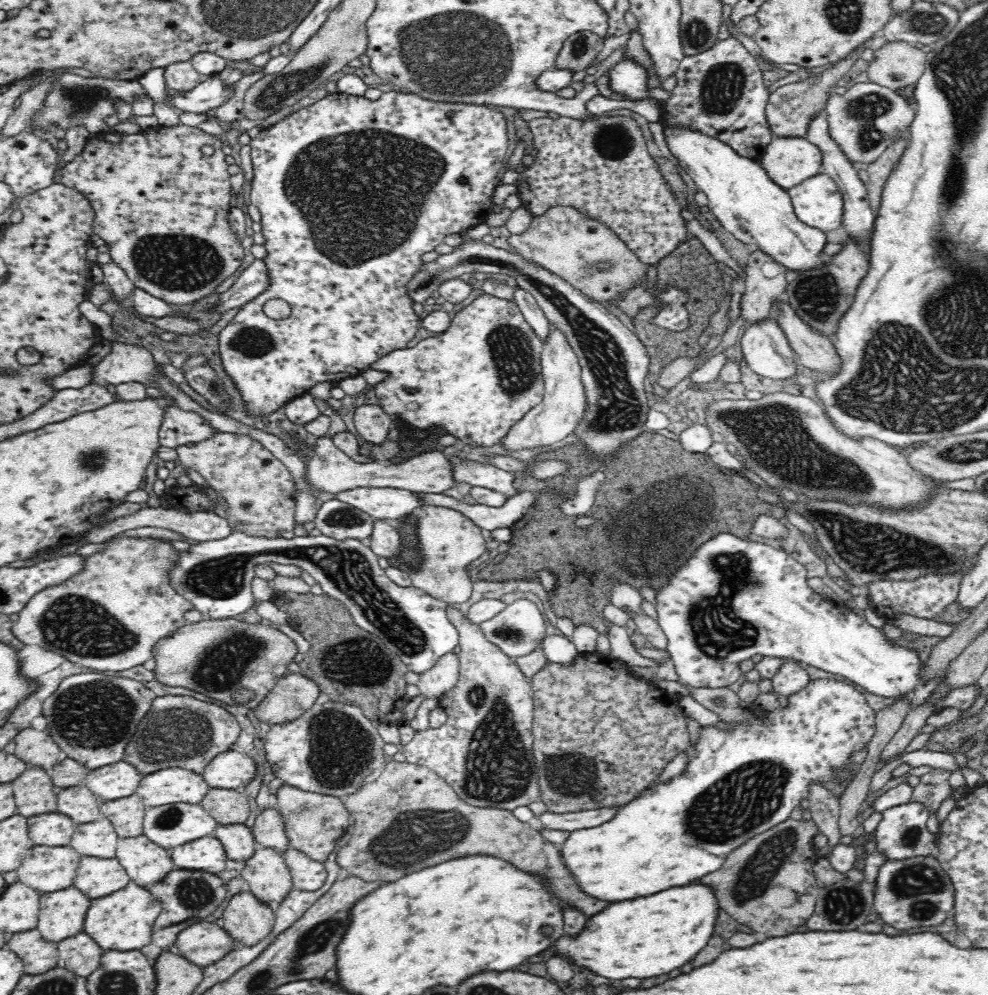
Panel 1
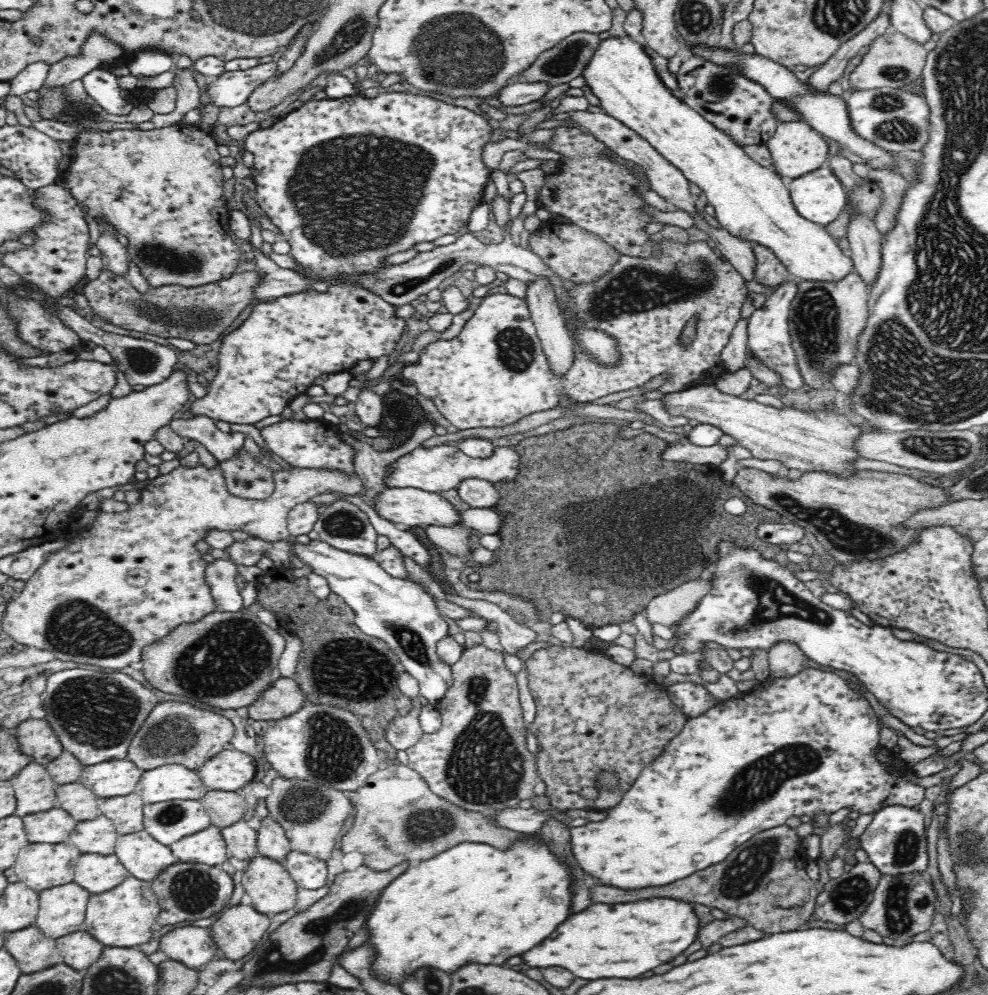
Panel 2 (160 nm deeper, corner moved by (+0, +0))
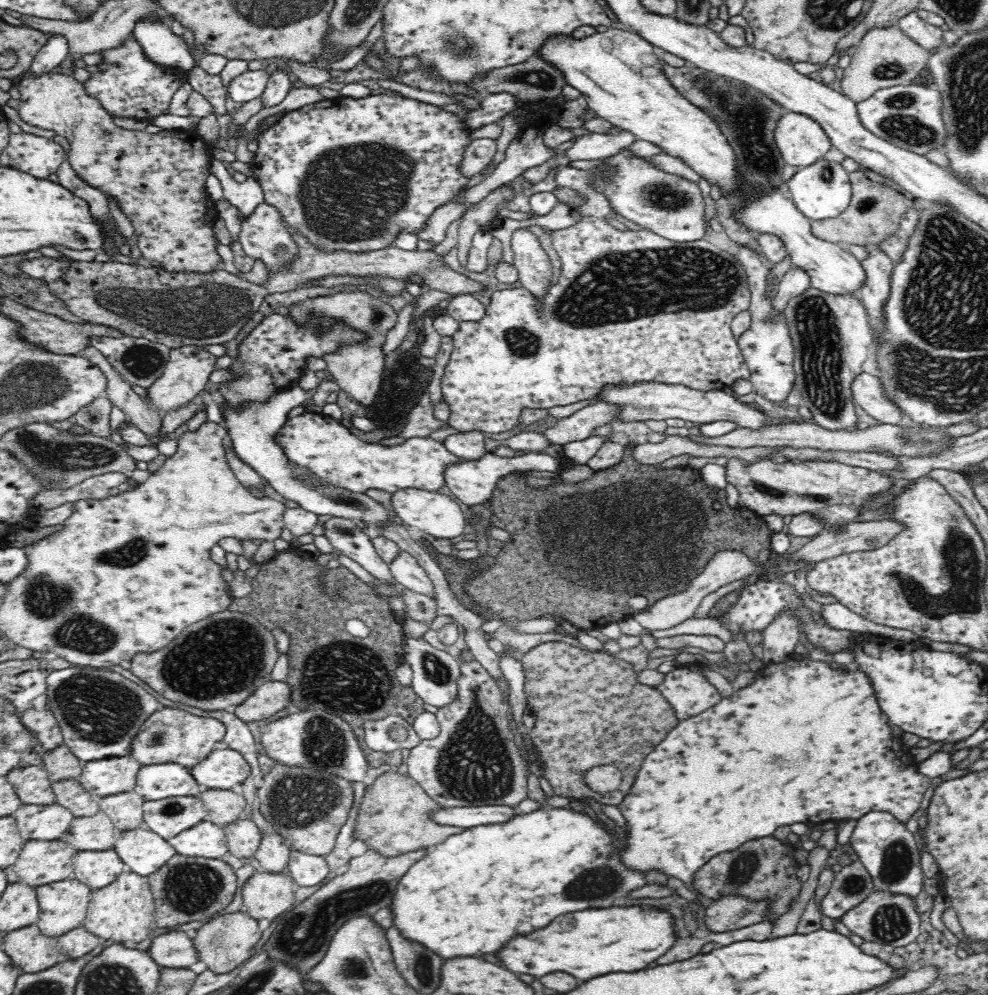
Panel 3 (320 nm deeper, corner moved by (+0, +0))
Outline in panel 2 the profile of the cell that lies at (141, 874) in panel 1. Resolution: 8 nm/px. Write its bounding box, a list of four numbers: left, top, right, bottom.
[114,829,179,882]

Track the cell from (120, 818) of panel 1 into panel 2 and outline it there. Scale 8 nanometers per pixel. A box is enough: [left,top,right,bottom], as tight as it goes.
[100,794,145,835]

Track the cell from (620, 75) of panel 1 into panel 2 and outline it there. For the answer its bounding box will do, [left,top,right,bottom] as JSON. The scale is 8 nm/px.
[580,35,854,282]

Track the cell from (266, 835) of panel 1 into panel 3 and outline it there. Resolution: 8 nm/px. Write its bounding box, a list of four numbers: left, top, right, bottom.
[252,833,292,873]

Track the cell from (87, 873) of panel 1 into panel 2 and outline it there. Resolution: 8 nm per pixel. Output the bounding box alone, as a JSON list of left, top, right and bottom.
[73,853,129,894]

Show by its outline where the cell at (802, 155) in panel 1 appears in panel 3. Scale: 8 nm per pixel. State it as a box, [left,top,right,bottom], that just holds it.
[774,111,833,167]

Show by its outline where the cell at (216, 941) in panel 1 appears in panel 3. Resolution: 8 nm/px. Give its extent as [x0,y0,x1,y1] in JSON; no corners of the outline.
[147,931,198,968]

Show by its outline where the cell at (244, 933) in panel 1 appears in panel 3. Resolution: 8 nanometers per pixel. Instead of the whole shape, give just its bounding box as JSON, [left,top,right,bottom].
[192,912,262,974]

